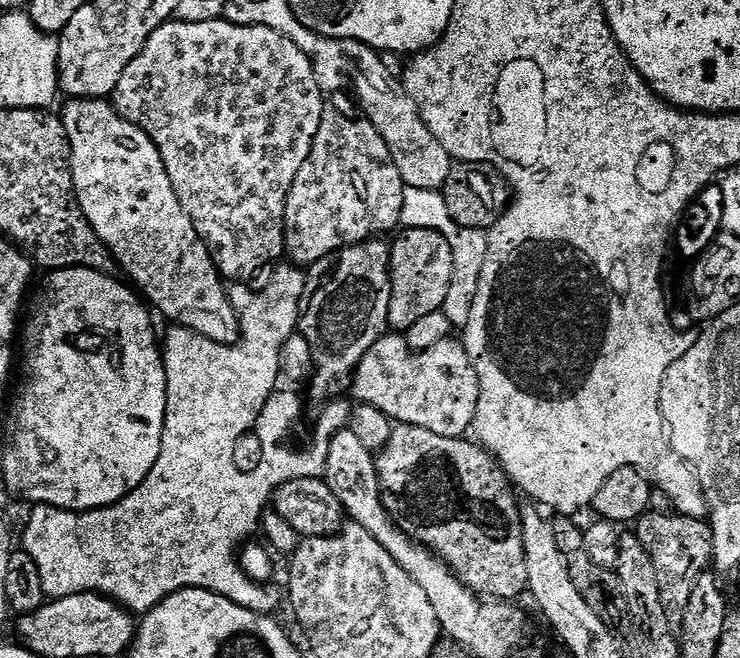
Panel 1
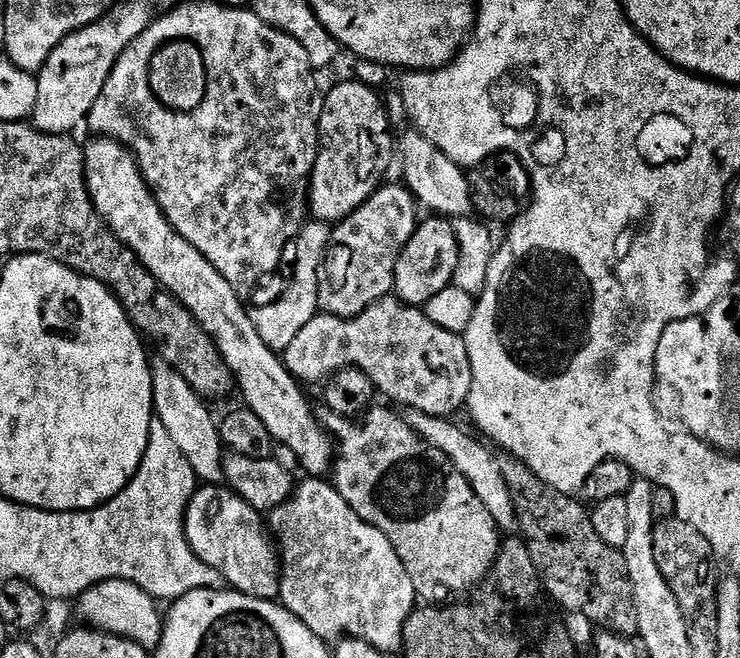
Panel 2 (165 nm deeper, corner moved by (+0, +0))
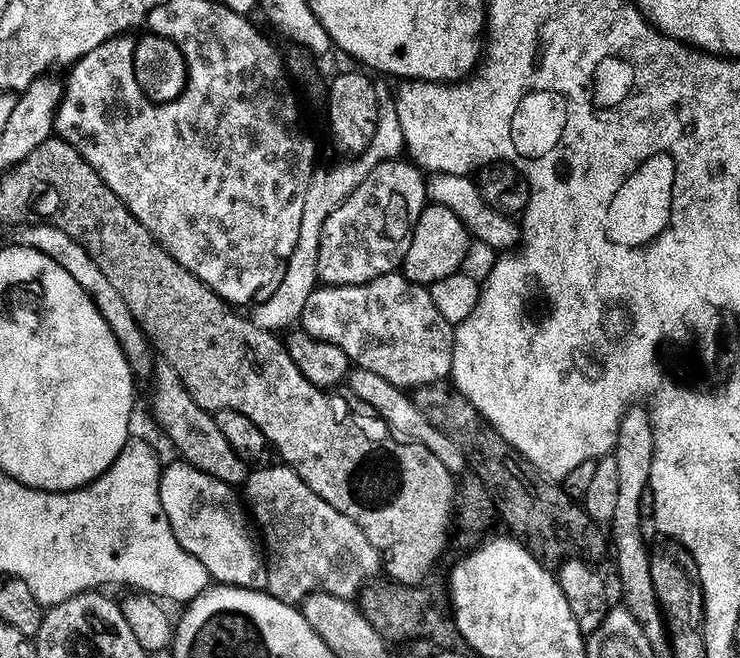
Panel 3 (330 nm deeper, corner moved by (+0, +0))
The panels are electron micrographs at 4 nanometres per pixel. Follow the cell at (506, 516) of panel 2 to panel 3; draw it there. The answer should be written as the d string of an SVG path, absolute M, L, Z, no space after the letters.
M356 368L349 373L349 386L353 394L370 407L367 409L381 418L392 431L399 437L426 446L454 476L461 475L467 469L468 463L461 448L436 427L426 422L426 418L422 417L421 412L416 408L415 401L403 389L394 387L392 383L380 378L378 374L366 371L365 368Z

